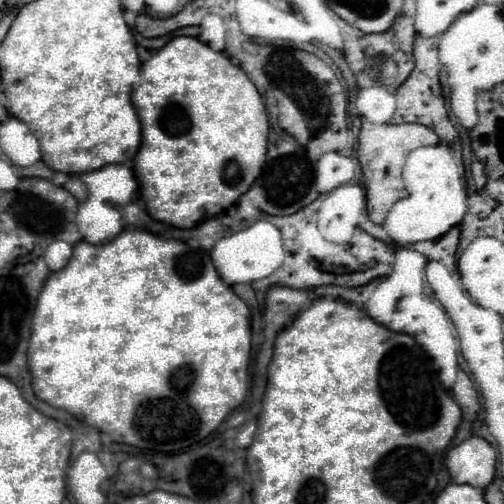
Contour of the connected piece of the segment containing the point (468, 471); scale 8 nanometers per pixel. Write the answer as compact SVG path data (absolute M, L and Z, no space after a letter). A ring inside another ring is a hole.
M471 437L449 449L445 465L455 483L485 489L495 477L495 449L481 437Z

